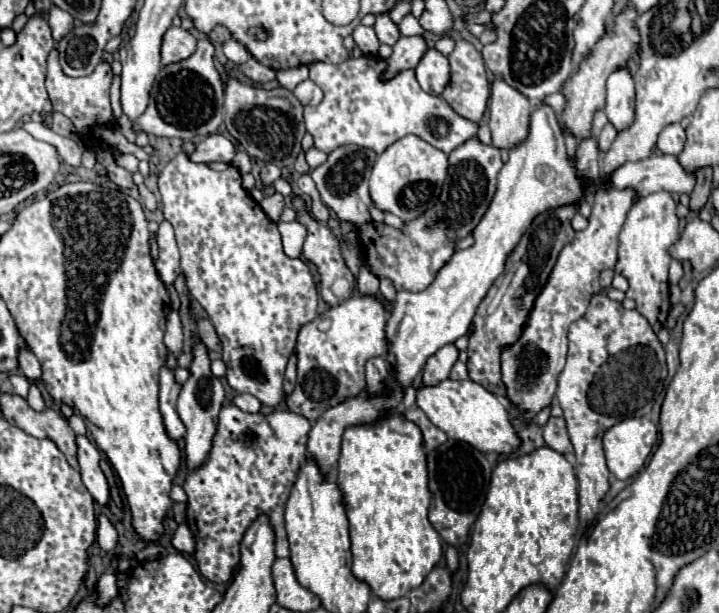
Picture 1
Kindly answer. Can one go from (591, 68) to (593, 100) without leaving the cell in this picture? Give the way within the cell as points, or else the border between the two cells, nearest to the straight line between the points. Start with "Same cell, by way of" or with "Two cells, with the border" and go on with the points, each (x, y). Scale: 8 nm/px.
Same cell, by way of (595, 83)

